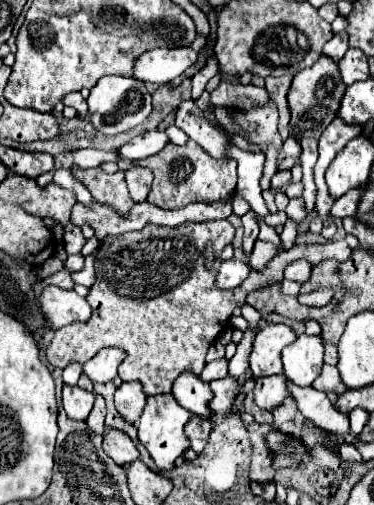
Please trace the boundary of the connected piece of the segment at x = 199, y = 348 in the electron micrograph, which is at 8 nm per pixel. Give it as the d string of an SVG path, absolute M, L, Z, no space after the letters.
M212 220L212 222L200 222L200 224L182 224L180 228L168 228L168 226L156 226L148 224L146 228L138 232L130 232L124 236L108 236L102 240L102 248L98 254L106 254L96 260L96 282L90 288L90 294L86 296L88 304L92 306L92 316L88 322L76 322L70 326L64 326L56 330L54 340L48 346L48 362L58 368L66 368L70 362L84 364L90 360L98 350L104 346L116 346L126 352L126 358L120 364L120 378L124 382L140 382L146 394L166 394L172 390L174 380L180 372L192 370L196 374L202 372L206 366L206 352L210 344L214 344L220 336L220 332L228 326L228 320L236 308L240 308L246 300L246 294L262 288L270 282L282 282L284 280L284 268L300 258L306 258L312 266L322 262L324 258L334 260L346 260L350 256L350 248L344 240L334 240L328 244L304 244L294 246L284 254L276 254L264 270L250 270L250 276L232 290L220 290L216 288L216 272L220 268L220 252L226 244L234 240L234 226L228 220Z

